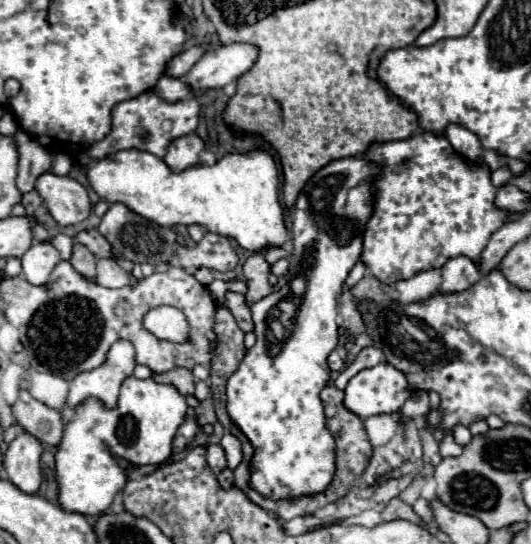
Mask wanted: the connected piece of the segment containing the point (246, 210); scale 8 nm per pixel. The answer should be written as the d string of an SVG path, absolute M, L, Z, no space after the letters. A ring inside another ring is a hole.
M132 148L132 150L106 156L104 160L94 160L88 166L88 180L102 198L108 198L108 202L122 202L132 212L166 228L172 228L178 224L184 224L184 226L198 224L208 232L234 238L244 250L250 250L250 252L266 252L270 246L284 248L284 244L288 242L284 210L278 200L278 168L274 158L262 148L254 148L246 154L236 154L236 152L224 154L212 166L198 164L182 172L172 172L162 158L152 156L150 152L140 152Z

